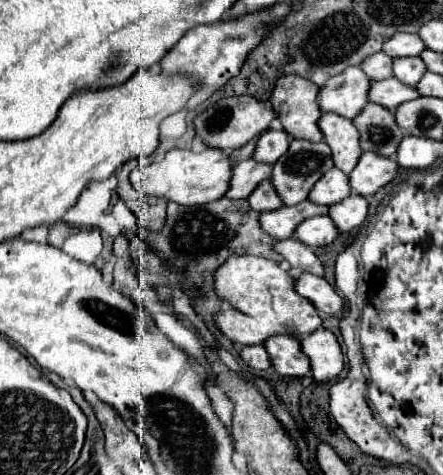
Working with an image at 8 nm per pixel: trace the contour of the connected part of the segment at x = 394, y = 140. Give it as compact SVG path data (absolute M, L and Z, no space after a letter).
M367 103L361 113L353 119L357 131L361 133L361 149L393 159L397 147L403 139L399 127L395 127L395 117L385 107L377 103Z

